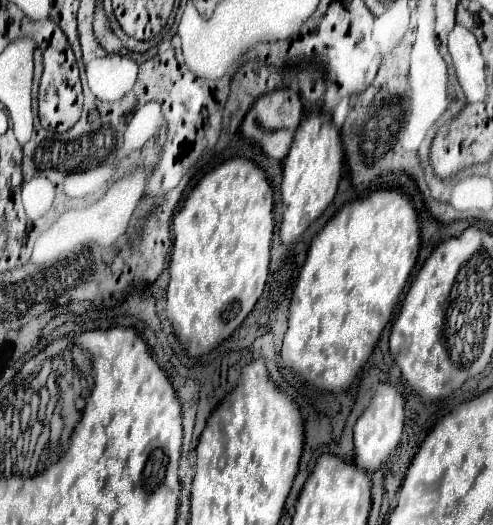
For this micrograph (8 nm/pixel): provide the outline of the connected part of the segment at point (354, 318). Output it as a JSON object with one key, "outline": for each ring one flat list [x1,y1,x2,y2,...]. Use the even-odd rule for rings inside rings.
{"outline":[[380,188,366,198,346,202,340,212,316,234,300,270,290,302,288,330,282,344,282,362,306,382,328,392,346,390,372,354,388,324,420,250,420,226,410,198,402,190]]}

